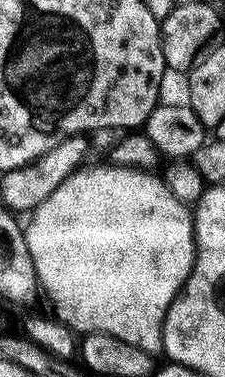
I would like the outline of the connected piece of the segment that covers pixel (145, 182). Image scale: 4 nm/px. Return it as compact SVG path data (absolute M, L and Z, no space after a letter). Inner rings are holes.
M115 163L105 164L87 164L85 167L75 169L68 179L64 179L64 183L60 183L60 187L56 187L56 191L52 191L52 195L48 195L48 199L44 199L44 203L40 203L40 207L35 209L27 220L31 221L25 222L24 225L26 246L32 255L32 263L38 276L39 286L45 292L46 289L50 292L51 299L62 308L63 315L61 314L61 316L63 318L75 317L83 325L83 330L107 333L116 339L124 339L124 343L132 343L132 347L140 347L140 351L158 355L162 353L162 328L168 307L182 292L182 287L194 266L196 252L194 248L194 218L191 210L182 205L180 199L176 199L176 195L172 195L172 191L168 191L166 182L162 180L161 176L154 174L153 177L153 172L145 169L129 169L128 166Z

